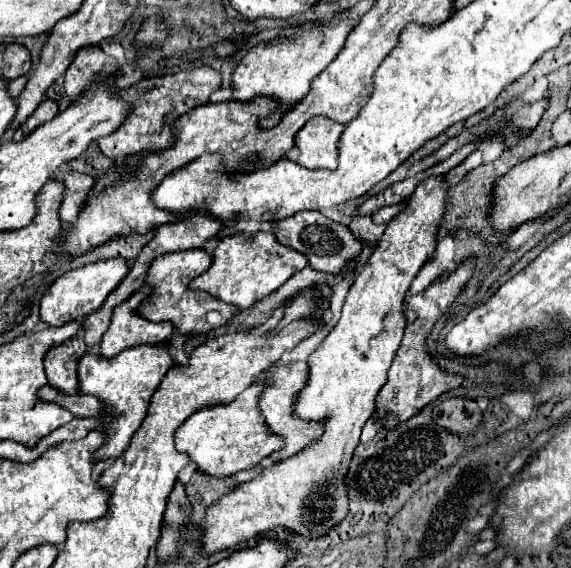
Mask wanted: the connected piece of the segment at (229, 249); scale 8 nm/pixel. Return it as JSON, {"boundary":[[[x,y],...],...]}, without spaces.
{"boundary":[[[238,232],[218,242],[218,246],[212,252],[212,266],[190,282],[190,290],[208,292],[216,300],[232,304],[238,310],[246,310],[254,306],[258,300],[270,296],[294,272],[302,270],[304,266],[308,266],[304,254],[278,244],[272,232],[258,232],[254,236]]]}

